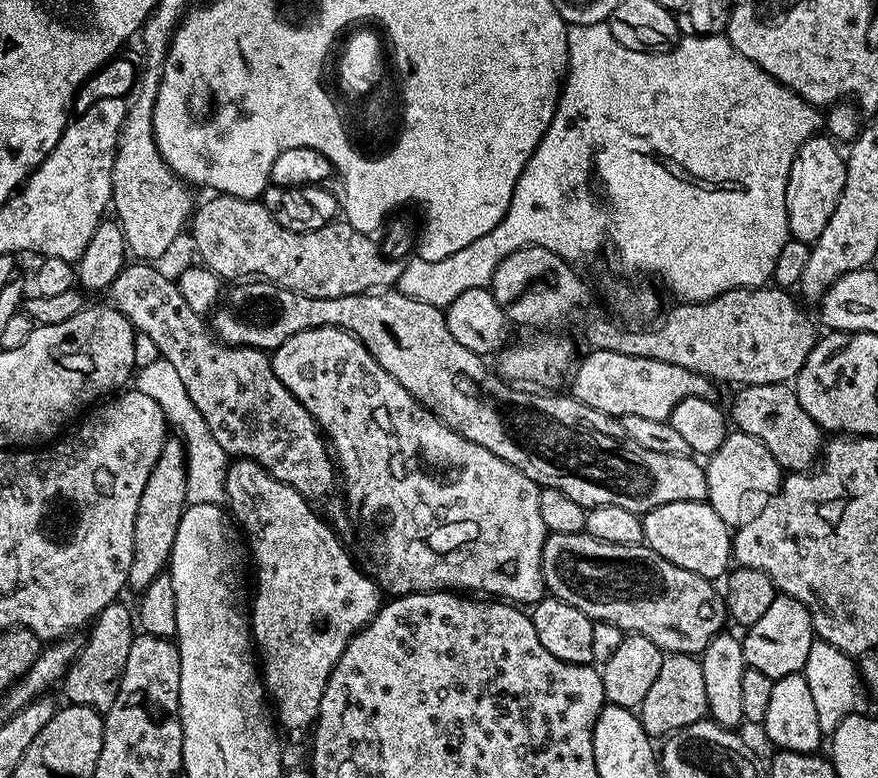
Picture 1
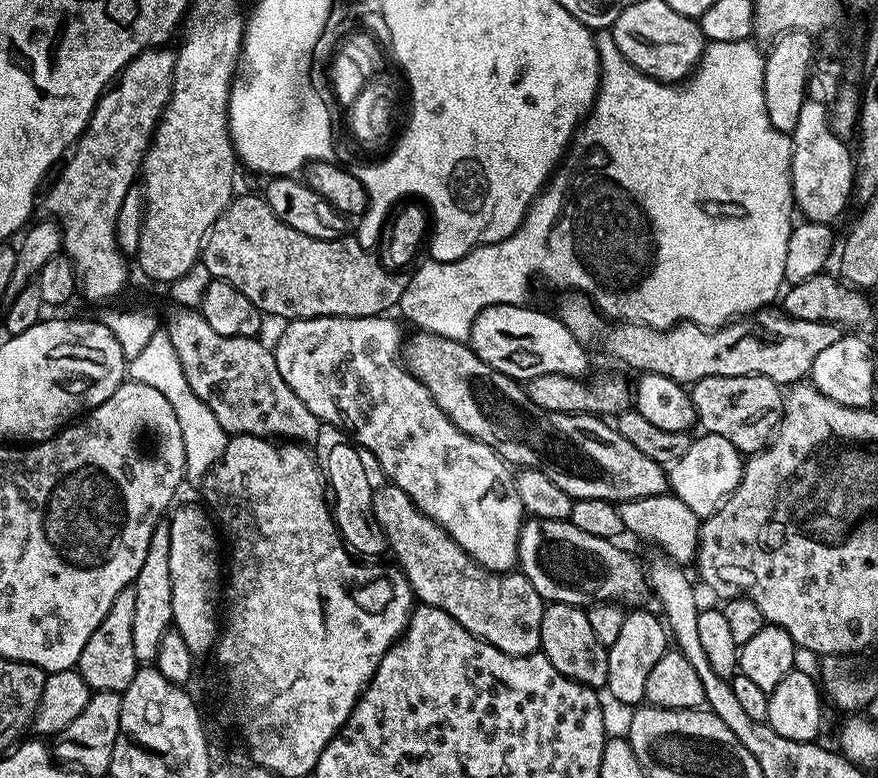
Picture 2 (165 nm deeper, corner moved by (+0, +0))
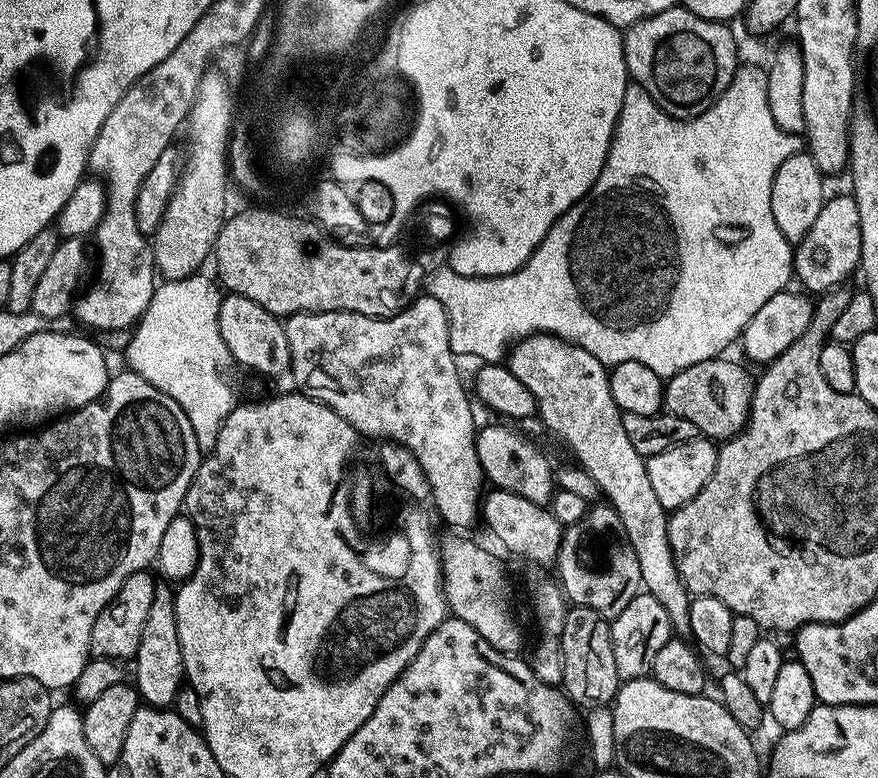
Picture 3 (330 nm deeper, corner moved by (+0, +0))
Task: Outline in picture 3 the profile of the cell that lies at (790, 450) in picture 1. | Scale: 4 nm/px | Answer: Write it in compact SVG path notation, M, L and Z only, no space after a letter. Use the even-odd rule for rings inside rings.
M728 358L694 362L694 366L686 366L686 370L667 377L664 386L664 408L678 418L686 418L686 422L694 422L697 433L713 442L731 440L738 435L747 424L748 411L752 408L754 376L751 376L738 361L724 359Z

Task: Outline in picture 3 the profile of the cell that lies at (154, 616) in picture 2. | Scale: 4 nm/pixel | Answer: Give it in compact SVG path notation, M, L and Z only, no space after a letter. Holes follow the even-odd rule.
M157 583L153 601L150 602L150 614L146 614L146 623L142 626L142 638L138 638L138 650L134 657L136 680L134 687L141 701L149 708L171 709L176 696L185 683L184 659L176 633L174 615L174 592L167 583Z

